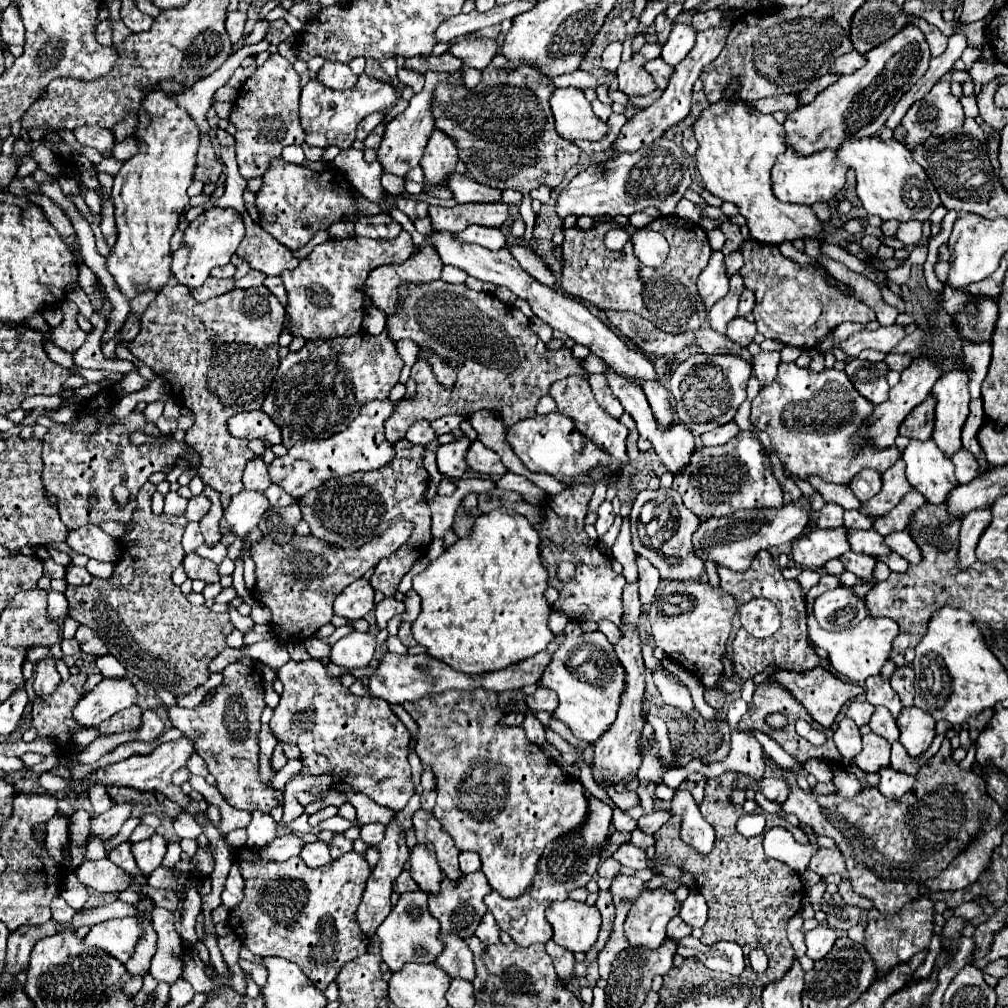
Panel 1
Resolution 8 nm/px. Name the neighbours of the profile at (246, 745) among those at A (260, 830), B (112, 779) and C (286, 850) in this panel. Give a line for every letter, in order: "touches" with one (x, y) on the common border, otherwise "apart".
A: touches (260, 811)
B: touches (191, 742)
C: apart

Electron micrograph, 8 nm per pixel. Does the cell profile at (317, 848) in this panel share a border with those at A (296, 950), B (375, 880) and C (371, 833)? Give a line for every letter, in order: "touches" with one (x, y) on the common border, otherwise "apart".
A: touches (310, 866)
B: apart
C: apart

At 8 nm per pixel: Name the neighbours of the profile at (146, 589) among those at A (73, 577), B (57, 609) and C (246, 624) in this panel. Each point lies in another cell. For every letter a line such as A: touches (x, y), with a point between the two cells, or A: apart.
A: touches (81, 585)
B: touches (67, 602)
C: touches (230, 619)

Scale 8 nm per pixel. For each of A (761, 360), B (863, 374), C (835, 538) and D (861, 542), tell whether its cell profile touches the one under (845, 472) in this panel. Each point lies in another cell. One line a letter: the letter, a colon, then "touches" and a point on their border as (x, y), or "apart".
A: touches (775, 376)
B: touches (856, 390)
C: apart
D: apart

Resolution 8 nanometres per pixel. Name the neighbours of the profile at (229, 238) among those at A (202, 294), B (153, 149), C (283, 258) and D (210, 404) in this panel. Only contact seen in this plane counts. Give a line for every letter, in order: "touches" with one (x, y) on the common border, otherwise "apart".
A: touches (201, 285)
B: touches (170, 264)
C: touches (244, 234)
D: touches (180, 282)

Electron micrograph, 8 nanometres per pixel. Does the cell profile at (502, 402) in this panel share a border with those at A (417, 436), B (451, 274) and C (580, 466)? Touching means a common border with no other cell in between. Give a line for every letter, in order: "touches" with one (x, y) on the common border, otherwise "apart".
A: touches (415, 422)
B: touches (450, 282)
C: touches (520, 420)

